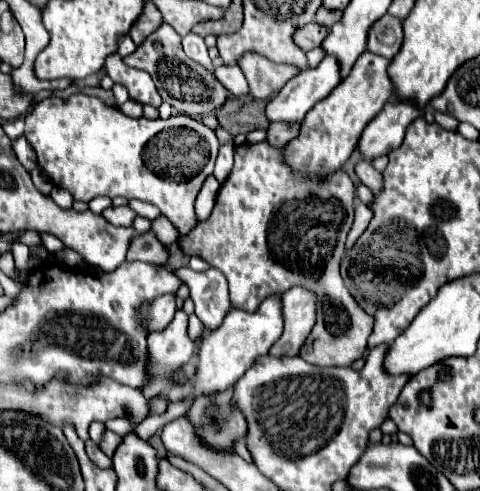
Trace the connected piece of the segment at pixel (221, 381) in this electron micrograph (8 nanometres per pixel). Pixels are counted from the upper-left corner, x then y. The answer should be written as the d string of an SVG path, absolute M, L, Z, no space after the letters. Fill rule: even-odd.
M270 296L266 298L260 308L256 312L244 312L244 310L230 310L222 322L220 328L204 334L204 338L200 340L196 358L196 374L194 374L194 384L192 384L192 392L178 402L172 402L166 410L166 414L162 416L148 416L134 430L138 438L148 440L156 430L160 430L168 420L180 418L188 412L188 406L192 406L192 398L196 398L196 394L218 394L220 390L228 390L248 368L252 368L260 356L266 356L268 350L274 346L274 342L280 338L282 334L282 304L280 304L280 296Z

